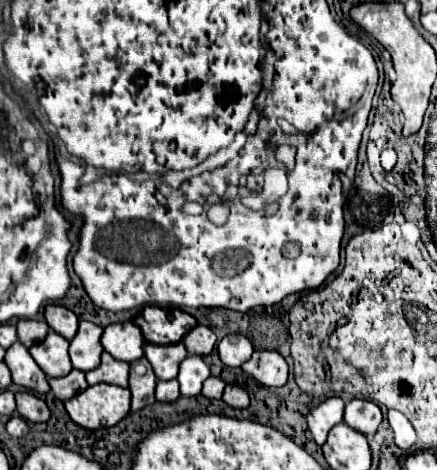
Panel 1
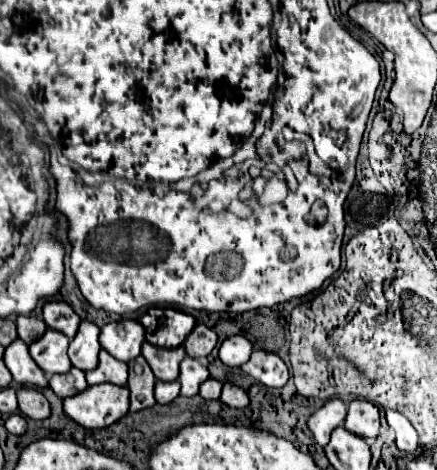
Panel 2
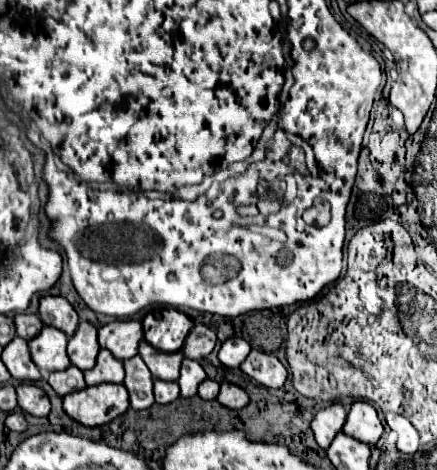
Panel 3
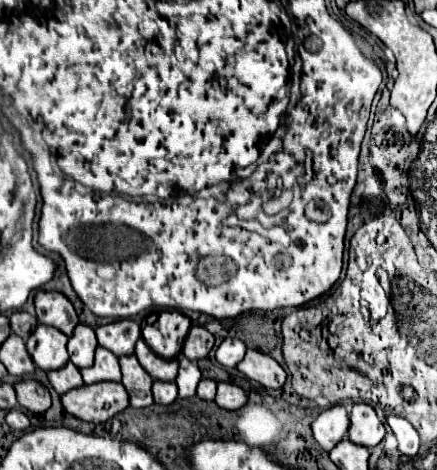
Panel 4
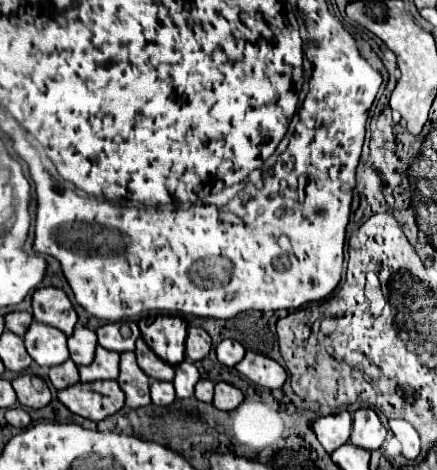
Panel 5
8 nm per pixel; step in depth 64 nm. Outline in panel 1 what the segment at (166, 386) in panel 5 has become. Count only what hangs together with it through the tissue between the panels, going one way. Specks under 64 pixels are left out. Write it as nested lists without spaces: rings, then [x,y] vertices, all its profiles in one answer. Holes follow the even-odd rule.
[[[178,380],[170,382],[156,382],[156,400],[158,402],[174,402],[180,396],[180,386]]]

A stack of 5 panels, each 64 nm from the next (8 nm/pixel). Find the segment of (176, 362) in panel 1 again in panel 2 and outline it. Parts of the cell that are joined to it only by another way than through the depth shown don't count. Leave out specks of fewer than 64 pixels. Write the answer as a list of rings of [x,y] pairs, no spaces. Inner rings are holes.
[[[144,342],[142,344],[142,356],[148,360],[148,366],[152,368],[154,376],[158,380],[174,382],[178,378],[178,366],[186,358],[186,352],[182,346],[166,350],[166,348],[152,346],[150,342]]]

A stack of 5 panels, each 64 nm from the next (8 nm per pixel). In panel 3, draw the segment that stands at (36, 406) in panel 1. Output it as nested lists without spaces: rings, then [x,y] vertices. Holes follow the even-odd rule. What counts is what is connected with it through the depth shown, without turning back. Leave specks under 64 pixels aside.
[[[20,384],[16,386],[18,392],[18,406],[32,414],[32,416],[48,416],[50,412],[50,400],[42,388],[36,384]]]

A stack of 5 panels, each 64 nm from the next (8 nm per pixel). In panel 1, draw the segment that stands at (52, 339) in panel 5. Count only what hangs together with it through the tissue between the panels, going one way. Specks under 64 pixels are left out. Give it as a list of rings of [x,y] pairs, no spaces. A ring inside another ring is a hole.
[[[50,330],[40,344],[34,344],[30,348],[30,354],[36,364],[46,372],[46,376],[64,376],[72,370],[68,358],[68,340],[54,330]]]

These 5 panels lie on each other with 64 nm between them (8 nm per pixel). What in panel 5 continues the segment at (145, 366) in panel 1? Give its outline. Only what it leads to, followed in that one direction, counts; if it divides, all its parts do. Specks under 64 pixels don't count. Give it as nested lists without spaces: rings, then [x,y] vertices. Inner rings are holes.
[[[122,352],[118,384],[126,394],[126,406],[140,408],[150,404],[150,378],[136,364],[134,352]]]

